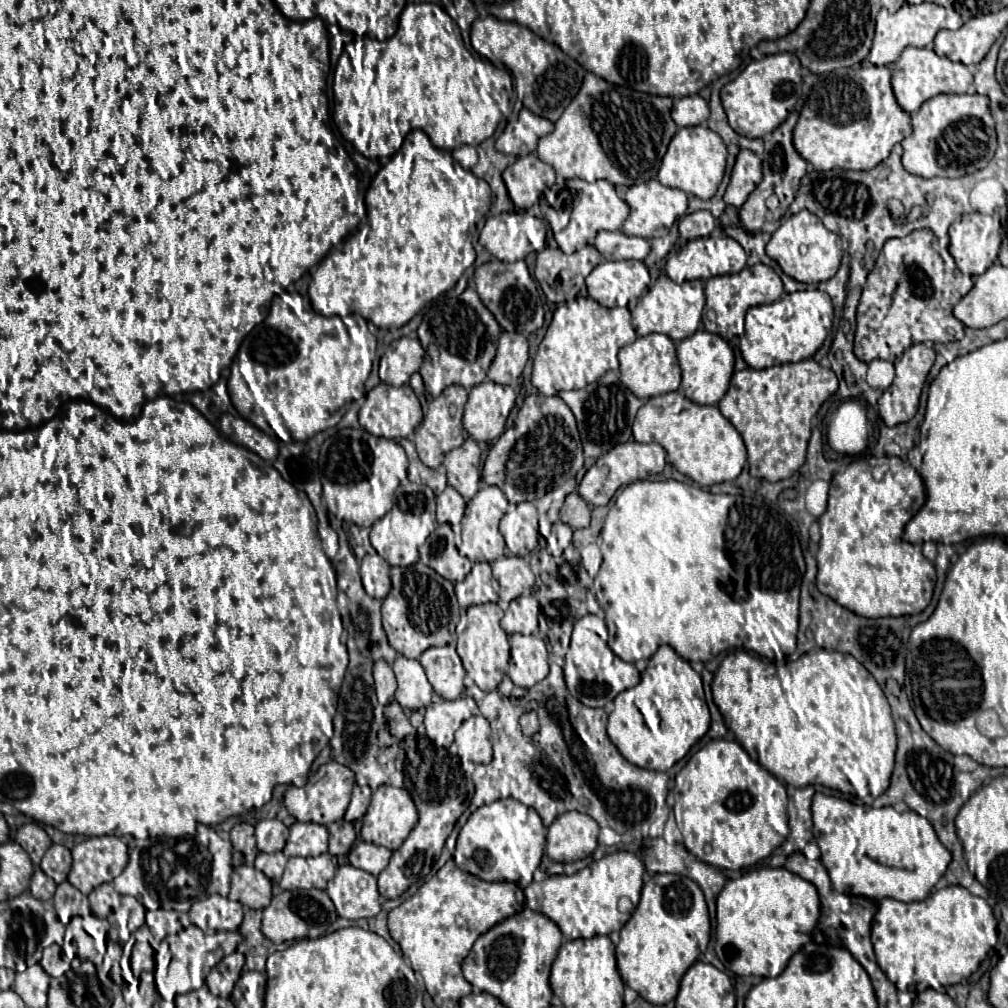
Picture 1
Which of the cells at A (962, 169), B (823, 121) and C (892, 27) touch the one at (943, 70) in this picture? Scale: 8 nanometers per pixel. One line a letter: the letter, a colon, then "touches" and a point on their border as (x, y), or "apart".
A: touches (936, 95)
B: touches (894, 95)
C: touches (912, 46)

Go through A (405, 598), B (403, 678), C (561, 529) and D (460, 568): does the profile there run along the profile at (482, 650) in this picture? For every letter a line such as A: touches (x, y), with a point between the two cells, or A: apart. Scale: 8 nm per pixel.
A: touches (455, 629)
B: apart
C: apart
D: apart

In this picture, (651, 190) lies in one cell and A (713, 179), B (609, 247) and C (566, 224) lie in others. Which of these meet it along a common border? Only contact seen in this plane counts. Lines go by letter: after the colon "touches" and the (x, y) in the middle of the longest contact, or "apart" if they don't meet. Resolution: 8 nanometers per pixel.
A: touches (671, 186)
B: touches (634, 236)
C: touches (628, 213)

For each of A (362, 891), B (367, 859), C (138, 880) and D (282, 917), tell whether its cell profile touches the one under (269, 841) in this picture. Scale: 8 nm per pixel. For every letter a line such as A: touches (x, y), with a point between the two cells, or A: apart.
A: apart
B: apart
C: apart
D: apart

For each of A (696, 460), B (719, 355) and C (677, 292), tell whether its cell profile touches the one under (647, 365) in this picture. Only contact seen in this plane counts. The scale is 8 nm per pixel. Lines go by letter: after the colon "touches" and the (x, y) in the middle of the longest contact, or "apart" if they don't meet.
A: touches (662, 394)
B: touches (679, 366)
C: touches (661, 333)

